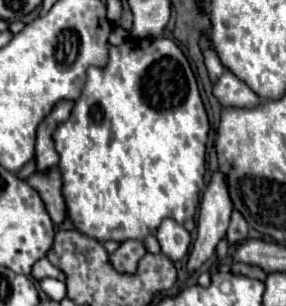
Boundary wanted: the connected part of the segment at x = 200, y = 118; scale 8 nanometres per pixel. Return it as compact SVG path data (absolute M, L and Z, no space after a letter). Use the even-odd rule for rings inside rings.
M130 39L118 47L110 47L110 63L106 69L90 67L88 69L88 79L82 91L82 97L74 103L72 115L58 125L54 131L54 143L56 151L60 155L60 173L62 173L62 183L64 183L64 197L66 197L66 207L68 207L68 217L74 221L76 229L82 231L88 237L94 237L98 241L124 241L124 239L144 239L150 233L158 229L162 219L170 217L178 223L184 223L186 219L192 219L196 209L198 209L198 199L200 191L204 187L204 173L206 173L206 142L210 131L210 123L200 93L196 85L196 77L190 69L190 63L186 55L180 51L180 47L172 39Z

